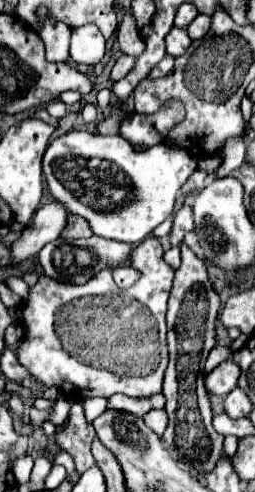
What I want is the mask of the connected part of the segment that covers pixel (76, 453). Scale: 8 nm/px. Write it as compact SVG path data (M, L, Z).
M75 401L67 423L57 431L57 443L73 457L79 473L85 473L95 465L91 455L93 439L95 439L95 429L85 421L81 403Z

